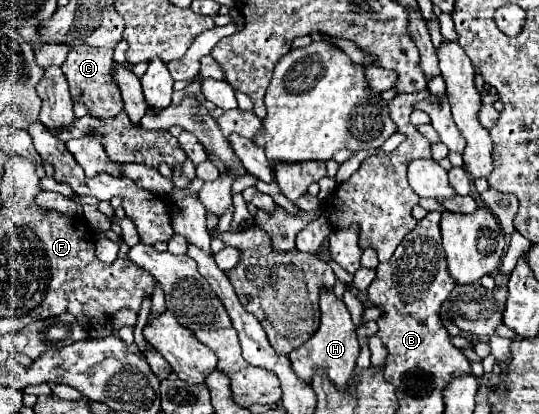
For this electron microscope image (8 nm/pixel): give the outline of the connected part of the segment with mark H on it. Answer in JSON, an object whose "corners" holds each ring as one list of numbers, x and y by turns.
{"corners":[[325,292,325,296,321,296,319,300,321,306,321,326,319,330,299,348,295,348,289,354,293,372,307,384,311,384,313,376,317,374,317,370,321,370,335,386,337,390,345,390,349,384,349,378,353,374,355,368,355,360,359,356,359,342,357,342,357,334,355,334,355,324,351,322,349,310,345,308,343,300,337,300,333,296,333,292]]}

